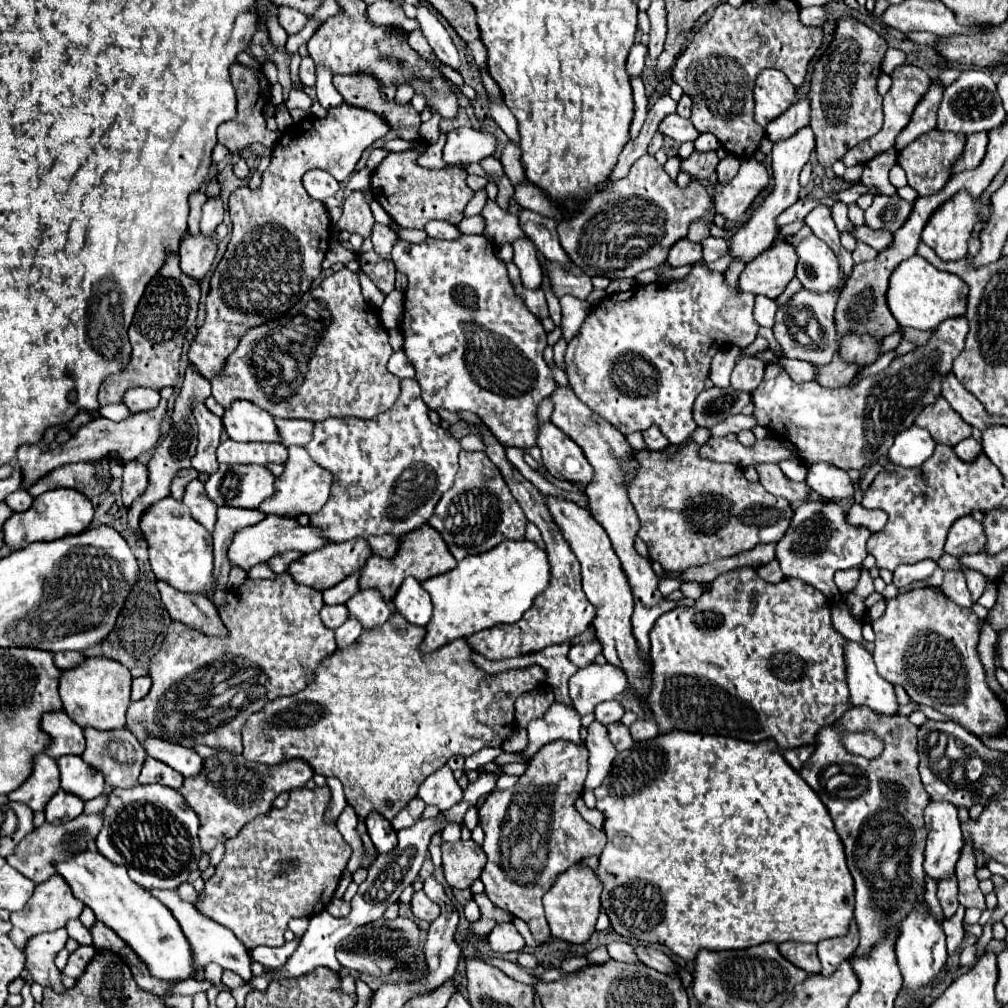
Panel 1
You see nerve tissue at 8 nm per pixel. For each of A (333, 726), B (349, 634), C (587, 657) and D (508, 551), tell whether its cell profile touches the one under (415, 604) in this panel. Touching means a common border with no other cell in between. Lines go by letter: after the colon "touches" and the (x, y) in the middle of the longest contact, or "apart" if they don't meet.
A: touches (407, 620)
B: apart
C: apart
D: touches (430, 600)

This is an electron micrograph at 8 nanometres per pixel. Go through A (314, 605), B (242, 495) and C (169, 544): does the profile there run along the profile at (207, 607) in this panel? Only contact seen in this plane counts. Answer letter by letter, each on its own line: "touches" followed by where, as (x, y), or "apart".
A: touches (205, 632)
B: apart
C: touches (177, 588)

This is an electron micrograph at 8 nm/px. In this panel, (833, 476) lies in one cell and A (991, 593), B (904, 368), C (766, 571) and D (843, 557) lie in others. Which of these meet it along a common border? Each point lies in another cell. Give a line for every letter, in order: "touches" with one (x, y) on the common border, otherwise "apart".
A: apart
B: touches (828, 463)
C: apart
D: touches (827, 499)

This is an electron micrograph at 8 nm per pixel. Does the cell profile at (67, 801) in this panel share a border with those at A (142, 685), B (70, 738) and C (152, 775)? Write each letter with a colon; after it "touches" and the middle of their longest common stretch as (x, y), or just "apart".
A: apart
B: apart
C: apart

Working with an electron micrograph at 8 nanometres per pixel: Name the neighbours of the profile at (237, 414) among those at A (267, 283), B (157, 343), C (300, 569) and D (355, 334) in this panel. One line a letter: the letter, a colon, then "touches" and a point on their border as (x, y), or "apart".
A: apart
B: apart
C: apart
D: touches (254, 404)

